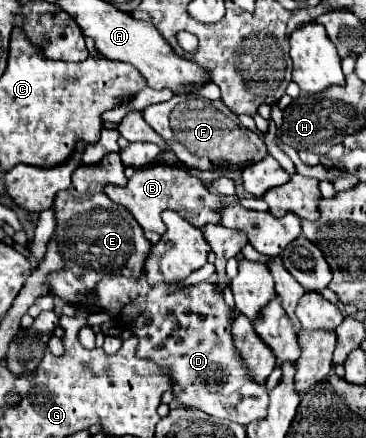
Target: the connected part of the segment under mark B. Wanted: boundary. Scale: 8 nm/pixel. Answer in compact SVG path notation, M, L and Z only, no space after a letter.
M155 164L149 168L135 170L135 174L129 178L129 182L125 186L107 184L105 194L113 202L125 206L133 214L133 218L141 224L143 230L151 230L157 234L165 232L165 224L161 220L161 212L165 208L179 212L181 218L185 218L187 222L191 222L197 228L209 224L209 222L213 222L213 224L219 222L217 216L213 216L213 208L217 208L217 204L221 204L219 196L211 194L199 178L189 176L185 170L175 168L175 166L167 166L167 164Z

